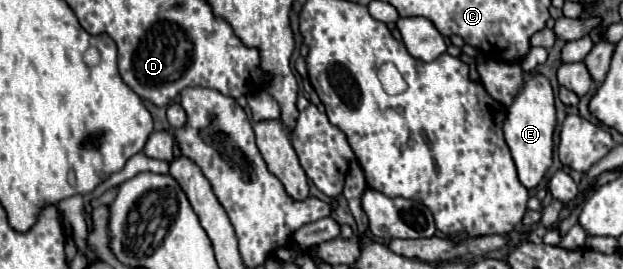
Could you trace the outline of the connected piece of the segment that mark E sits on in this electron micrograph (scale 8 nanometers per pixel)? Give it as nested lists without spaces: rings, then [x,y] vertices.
[[[523,72],[523,88],[515,96],[513,104],[507,108],[507,116],[503,122],[505,142],[511,150],[511,156],[517,166],[519,180],[525,188],[533,190],[543,180],[547,168],[551,166],[551,154],[553,154],[553,132],[555,132],[555,106],[553,106],[553,90],[549,84],[549,78],[543,74],[529,74]]]

